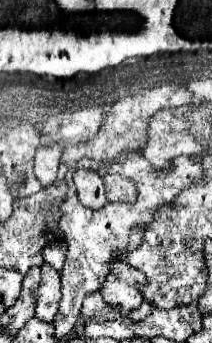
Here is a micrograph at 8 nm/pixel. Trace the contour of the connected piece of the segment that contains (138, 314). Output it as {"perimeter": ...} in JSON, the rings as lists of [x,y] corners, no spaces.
{"perimeter":[[[143,300],[143,304],[141,304],[139,308],[135,308],[135,310],[129,312],[129,318],[131,318],[131,320],[143,320],[143,318],[149,316],[149,312],[153,312],[153,308],[155,308],[155,306],[153,306],[151,302]]]}

